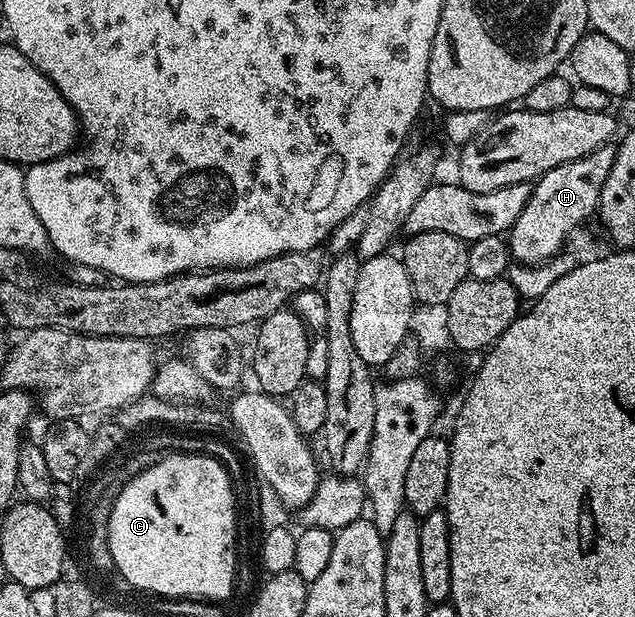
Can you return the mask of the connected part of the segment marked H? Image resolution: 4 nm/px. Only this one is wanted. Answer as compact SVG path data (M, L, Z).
M610 142L583 158L573 159L545 172L534 183L527 206L510 229L507 238L510 255L520 263L539 263L558 253L567 234L598 209L603 183L615 157L617 147Z

